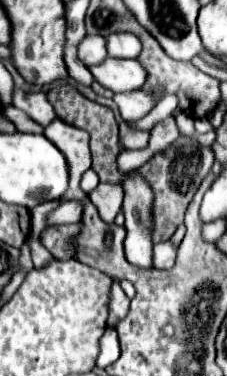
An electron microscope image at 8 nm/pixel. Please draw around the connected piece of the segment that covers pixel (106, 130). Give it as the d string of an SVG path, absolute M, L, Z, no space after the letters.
M56 85L48 91L48 101L52 103L56 115L74 125L74 127L80 127L84 131L90 133L90 151L92 151L92 169L98 173L100 181L108 181L108 183L122 183L126 175L122 175L118 171L118 165L116 165L116 155L118 155L118 125L116 125L116 119L114 119L114 113L108 109L108 107L102 107L90 99L86 99L76 87L72 85Z

